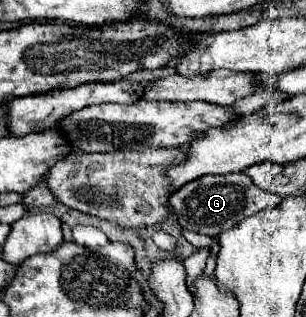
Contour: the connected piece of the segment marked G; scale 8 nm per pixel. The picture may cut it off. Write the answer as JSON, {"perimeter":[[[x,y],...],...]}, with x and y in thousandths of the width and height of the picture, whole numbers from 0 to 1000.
{"perimeter":[[[755,546],[755,552],[676,552],[663,565],[637,565],[611,584],[598,584],[585,603],[559,615],[559,659],[578,678],[578,697],[611,729],[644,729],[657,741],[716,748],[722,729],[742,716],[761,716],[781,691],[801,691],[807,678],[827,678],[840,666],[859,666],[873,653],[912,647],[918,621],[886,615],[873,603],[846,603],[807,565],[794,546]]]}

